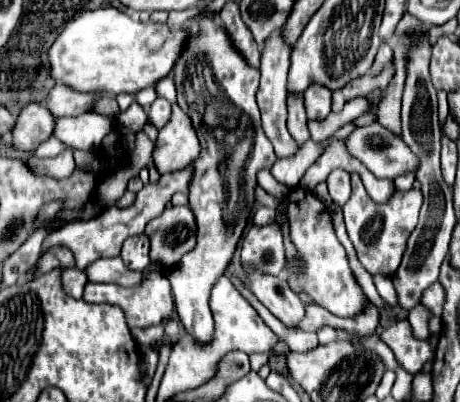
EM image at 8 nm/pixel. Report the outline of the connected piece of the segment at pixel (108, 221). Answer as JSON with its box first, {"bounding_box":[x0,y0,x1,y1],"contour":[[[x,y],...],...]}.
{"bounding_box":[43,168,189,268],"contour":[[[183,168],[181,172],[169,172],[163,174],[161,180],[157,184],[145,184],[139,192],[137,192],[137,200],[129,206],[129,208],[117,208],[117,206],[109,206],[103,212],[99,212],[95,218],[85,220],[85,222],[71,222],[65,224],[63,228],[59,228],[57,232],[53,232],[49,238],[45,238],[43,242],[43,250],[57,246],[57,244],[65,244],[77,262],[77,268],[87,268],[89,264],[93,264],[93,260],[101,260],[101,258],[113,258],[121,254],[121,246],[127,238],[131,236],[139,236],[143,234],[143,228],[149,220],[157,218],[163,210],[165,204],[171,200],[171,196],[175,192],[187,192],[189,186],[189,168]]]}

